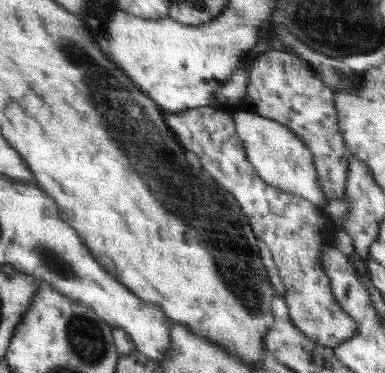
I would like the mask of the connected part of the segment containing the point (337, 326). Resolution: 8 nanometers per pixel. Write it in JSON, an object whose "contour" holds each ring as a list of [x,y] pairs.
{"contour":[[[203,106],[165,114],[164,120],[178,142],[199,156],[202,170],[235,198],[255,236],[271,249],[285,286],[284,300],[296,328],[317,344],[332,349],[355,336],[357,322],[335,301],[331,279],[323,269],[324,249],[333,247],[333,236],[341,228],[326,216],[323,208],[314,206],[301,196],[266,184],[257,175],[255,167],[247,159],[245,145],[235,131],[233,112]]]}

